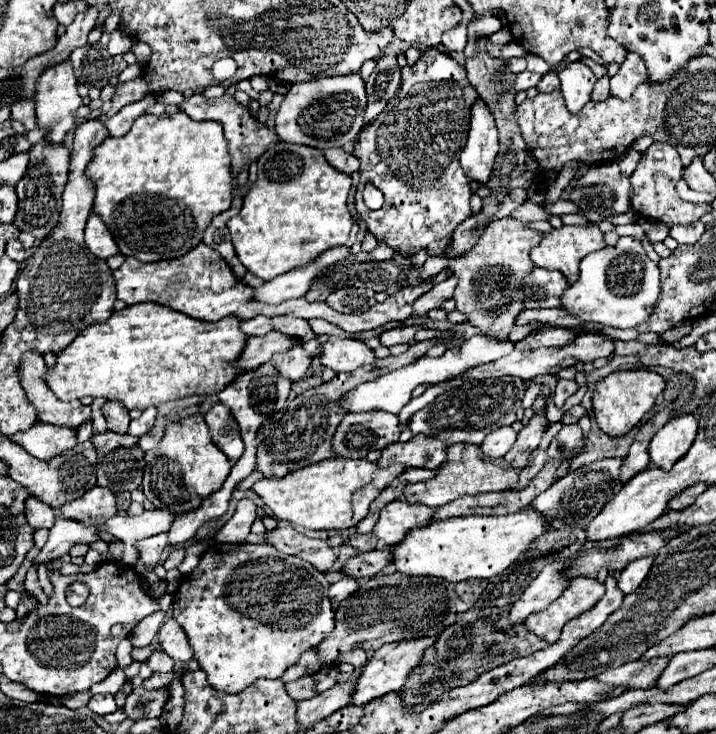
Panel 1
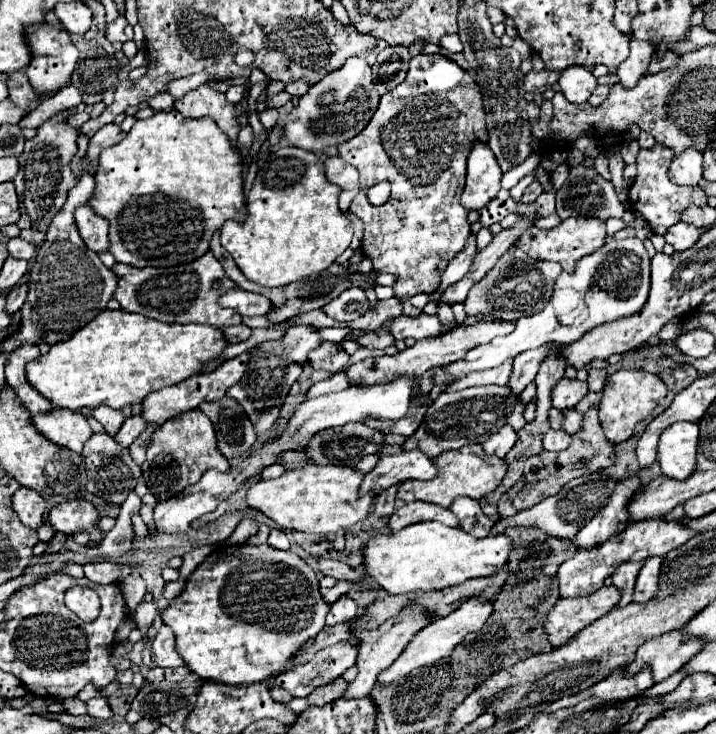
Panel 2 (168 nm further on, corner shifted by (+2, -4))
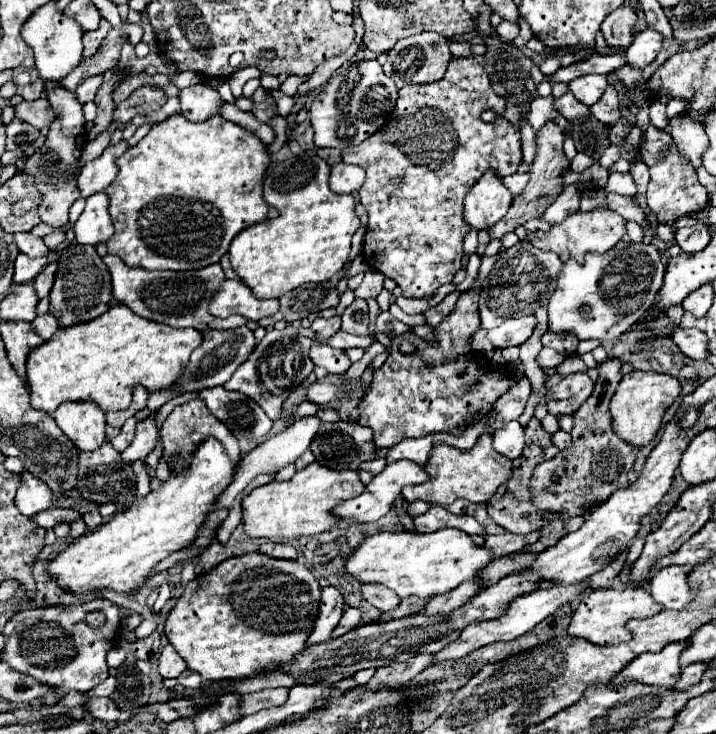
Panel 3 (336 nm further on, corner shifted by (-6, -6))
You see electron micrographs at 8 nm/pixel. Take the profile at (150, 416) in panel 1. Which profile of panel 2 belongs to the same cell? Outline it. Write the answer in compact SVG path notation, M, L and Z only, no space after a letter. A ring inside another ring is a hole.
M139 414L139 416L129 416L129 418L123 422L121 430L115 434L115 440L117 440L121 446L131 446L133 440L135 440L141 432L145 432L147 426L149 426L149 424L147 424L147 420L145 420L141 414Z

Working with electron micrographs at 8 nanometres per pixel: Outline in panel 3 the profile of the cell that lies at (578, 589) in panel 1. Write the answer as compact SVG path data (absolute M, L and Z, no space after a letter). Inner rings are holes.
M607 588L607 590L593 590L589 596L581 598L579 608L573 614L573 620L569 624L569 634L585 638L593 644L605 646L605 644L617 644L631 638L631 632L627 630L627 622L633 618L651 618L657 612L661 612L661 604L653 600L651 592L647 588Z

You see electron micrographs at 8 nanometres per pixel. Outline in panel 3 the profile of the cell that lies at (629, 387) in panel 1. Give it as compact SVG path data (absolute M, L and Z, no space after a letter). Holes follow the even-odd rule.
M641 370L625 374L617 386L617 392L611 398L611 418L615 434L637 448L647 446L659 432L663 414L677 400L679 394L681 394L681 382L671 374L641 372Z

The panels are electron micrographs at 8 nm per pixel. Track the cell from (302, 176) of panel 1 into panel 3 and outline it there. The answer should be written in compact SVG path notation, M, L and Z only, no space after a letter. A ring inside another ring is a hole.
M309 152L275 164L265 176L263 196L271 206L279 210L279 216L241 230L241 234L237 234L237 238L231 242L229 258L241 282L251 288L255 298L281 298L283 294L301 284L317 284L331 280L347 262L351 238L359 228L359 218L355 214L355 198L351 194L335 194L329 190L327 162L321 160L317 154Z

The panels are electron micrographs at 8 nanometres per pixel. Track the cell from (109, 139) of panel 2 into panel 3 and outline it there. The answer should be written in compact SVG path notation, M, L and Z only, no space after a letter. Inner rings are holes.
M121 140L117 146L109 146L97 160L83 166L83 170L77 178L77 188L81 192L81 198L89 198L91 194L105 190L115 180L115 176L119 172L115 160L125 150L127 150L127 142Z

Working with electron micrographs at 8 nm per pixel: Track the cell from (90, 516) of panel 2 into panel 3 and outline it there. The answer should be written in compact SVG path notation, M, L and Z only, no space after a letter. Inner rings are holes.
M51 506L49 510L43 510L41 514L35 514L31 520L33 520L37 526L49 530L49 528L53 528L57 522L73 522L73 520L77 520L77 518L81 518L81 514L75 512L75 510Z

